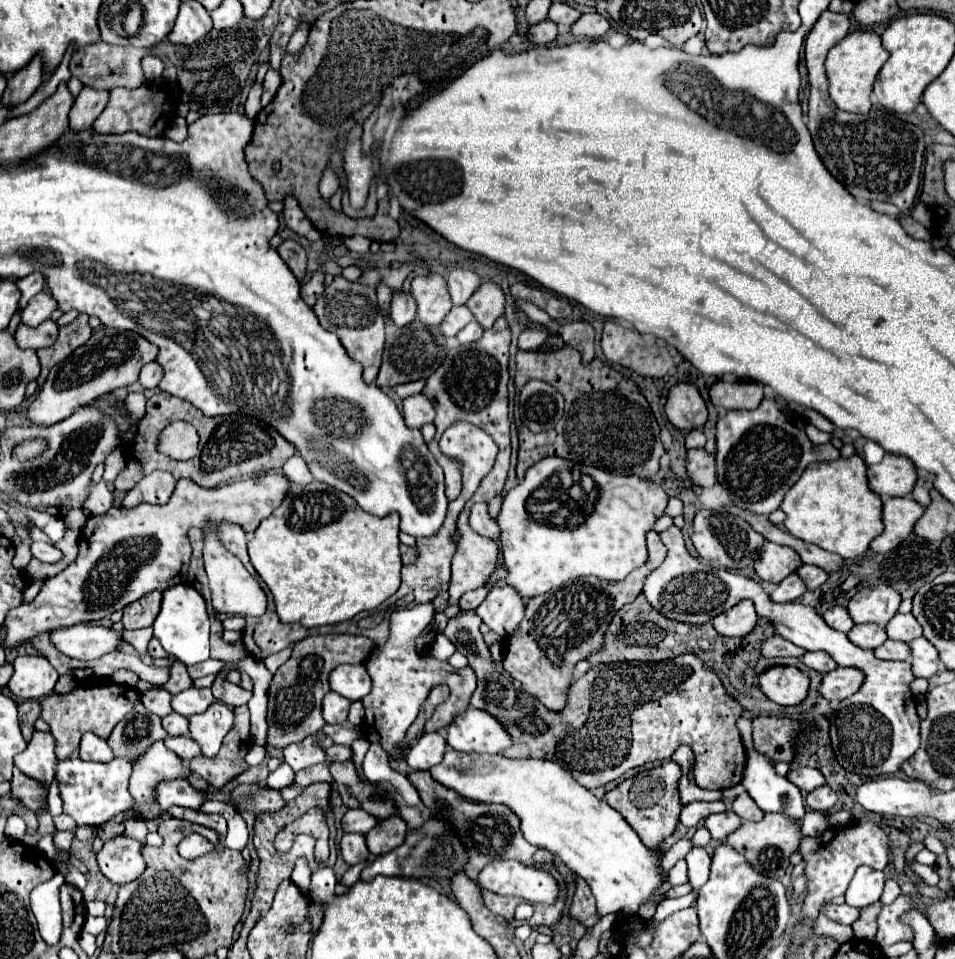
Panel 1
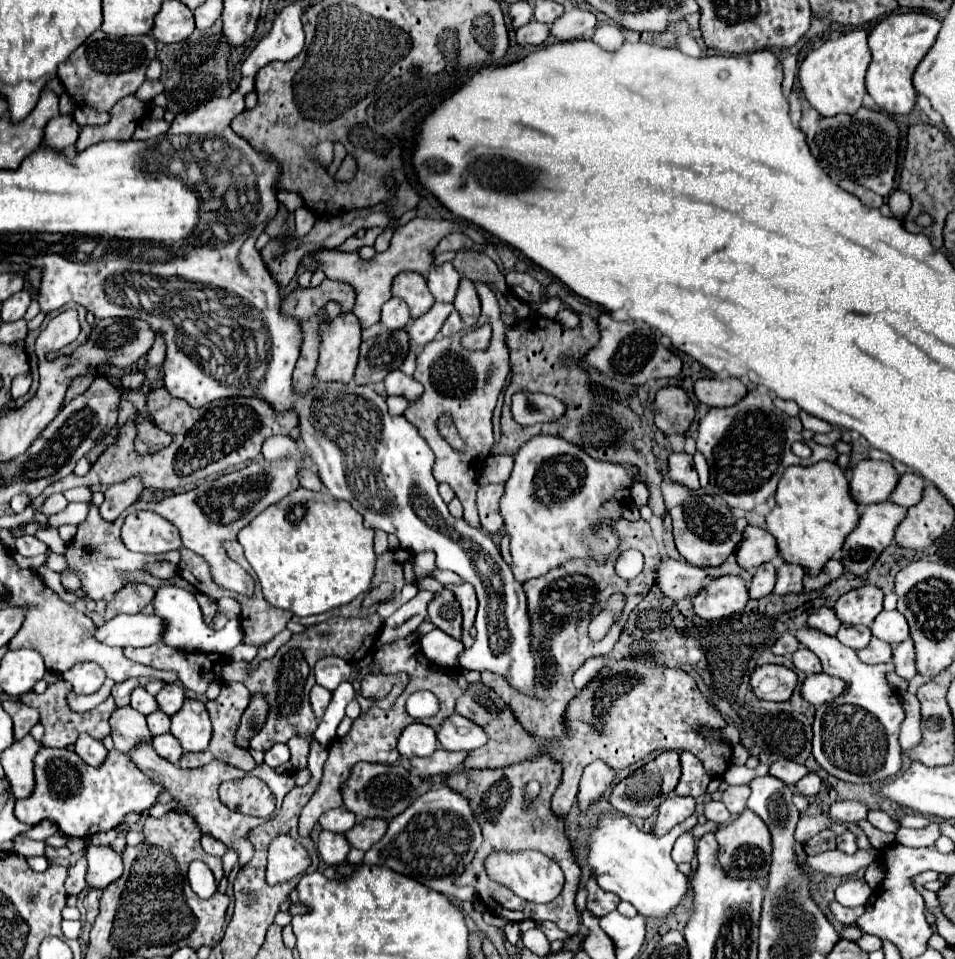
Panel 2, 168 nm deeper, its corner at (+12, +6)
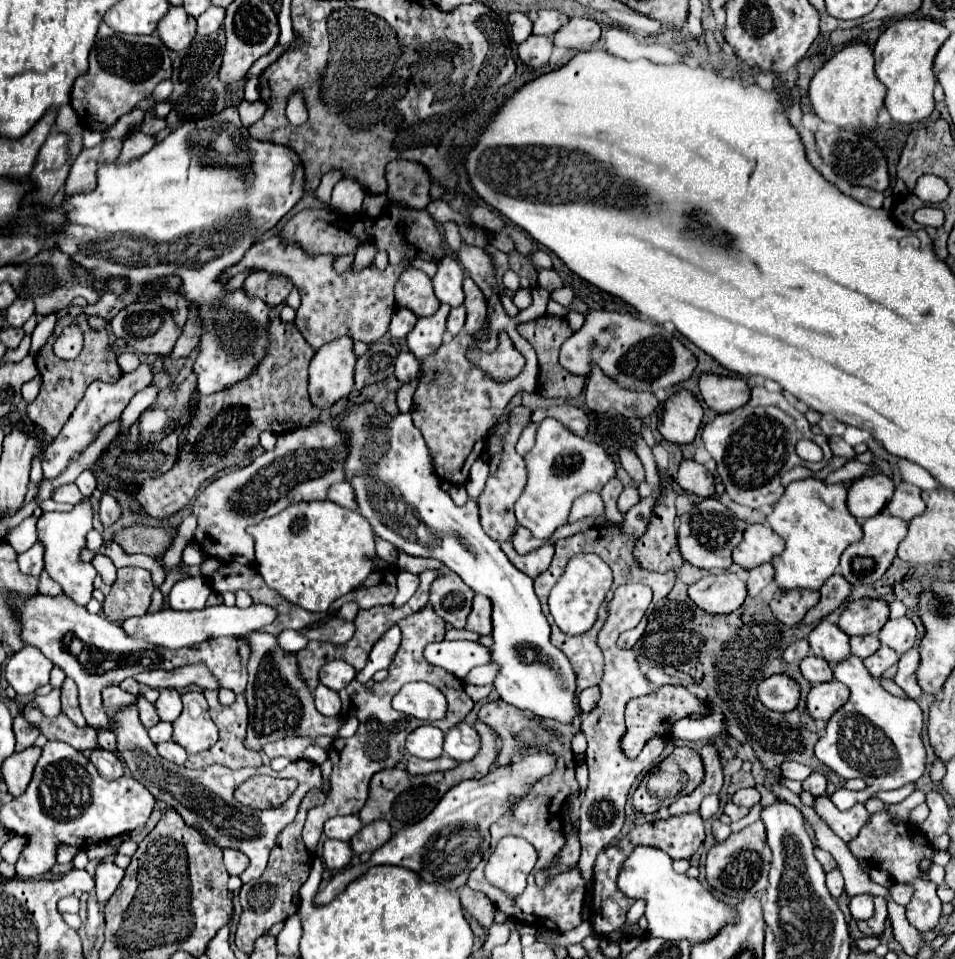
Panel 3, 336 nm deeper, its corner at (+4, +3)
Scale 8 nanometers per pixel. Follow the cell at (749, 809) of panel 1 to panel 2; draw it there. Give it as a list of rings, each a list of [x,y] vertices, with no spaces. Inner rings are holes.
[[[728,786],[724,790],[724,794],[722,794],[722,802],[730,810],[730,814],[736,816],[746,808],[748,796],[750,796],[750,788],[748,786]]]

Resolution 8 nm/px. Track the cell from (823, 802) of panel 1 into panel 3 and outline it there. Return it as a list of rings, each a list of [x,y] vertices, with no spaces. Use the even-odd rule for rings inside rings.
[[[812,773],[808,779],[802,781],[802,789],[812,793],[814,797],[820,797],[826,793],[826,777],[820,773]]]

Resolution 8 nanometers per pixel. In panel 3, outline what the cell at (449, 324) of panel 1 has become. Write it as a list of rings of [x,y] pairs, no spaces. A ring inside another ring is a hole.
[[[440,305],[440,309],[434,315],[420,317],[416,327],[408,333],[408,349],[418,361],[432,355],[442,345],[448,313],[450,313],[450,307]]]

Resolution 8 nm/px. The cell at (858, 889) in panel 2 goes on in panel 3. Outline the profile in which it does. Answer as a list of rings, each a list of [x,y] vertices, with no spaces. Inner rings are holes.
[[[864,893],[864,895],[856,895],[850,899],[850,913],[854,919],[868,919],[874,913],[874,905],[872,905],[872,895]]]

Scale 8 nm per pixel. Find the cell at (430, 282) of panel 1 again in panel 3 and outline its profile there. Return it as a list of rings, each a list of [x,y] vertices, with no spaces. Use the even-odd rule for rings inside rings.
[[[406,269],[396,281],[396,303],[414,311],[418,317],[434,315],[440,307],[440,301],[434,295],[432,281],[418,269]]]

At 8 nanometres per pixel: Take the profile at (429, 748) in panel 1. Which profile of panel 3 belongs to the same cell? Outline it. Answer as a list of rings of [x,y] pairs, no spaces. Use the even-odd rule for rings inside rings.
[[[422,725],[406,739],[406,749],[414,757],[436,759],[442,755],[444,733],[434,725]]]

